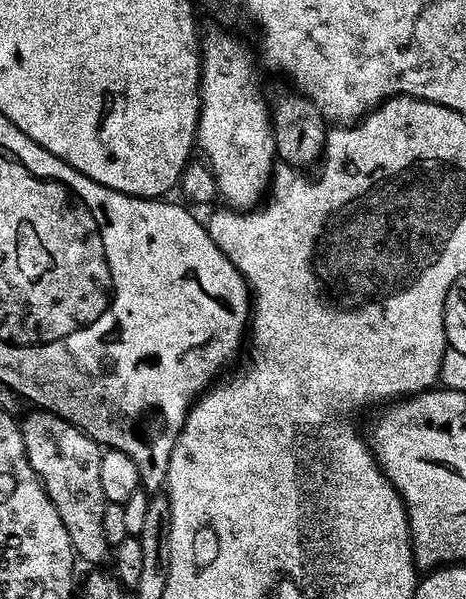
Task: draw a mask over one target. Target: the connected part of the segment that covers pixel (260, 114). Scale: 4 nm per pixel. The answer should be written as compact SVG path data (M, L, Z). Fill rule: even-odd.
M212 34L202 42L200 59L200 119L196 129L196 146L204 155L203 161L210 168L221 199L229 202L236 212L248 212L261 205L272 180L272 168L277 161L276 141L272 131L269 103L252 83L252 62L248 50L228 34Z

